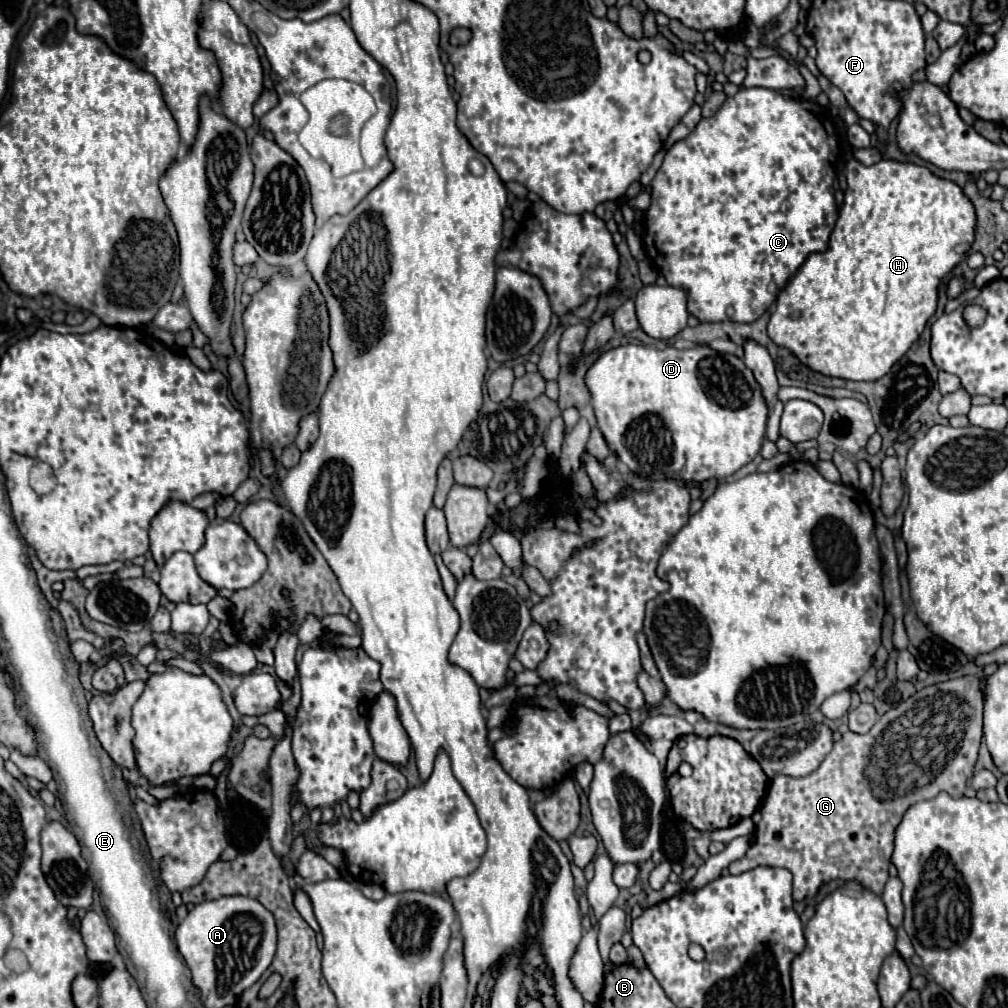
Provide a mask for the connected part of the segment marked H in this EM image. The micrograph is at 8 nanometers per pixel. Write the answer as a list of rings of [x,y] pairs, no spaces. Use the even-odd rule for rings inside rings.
[[[850,159],[846,165],[846,179],[848,179],[848,189],[844,193],[844,203],[840,207],[840,217],[836,221],[836,227],[830,235],[828,249],[824,253],[814,253],[806,259],[806,263],[798,269],[794,279],[786,285],[786,289],[778,295],[776,301],[776,311],[770,317],[768,323],[768,337],[778,345],[790,349],[802,365],[806,365],[812,371],[818,371],[828,377],[840,377],[840,379],[850,379],[850,381],[874,381],[886,375],[890,367],[906,355],[906,351],[912,347],[912,343],[922,335],[928,319],[936,311],[938,303],[938,285],[946,273],[952,271],[954,265],[958,265],[964,255],[968,253],[972,241],[974,241],[974,207],[972,203],[964,197],[962,189],[950,181],[944,181],[940,177],[934,177],[926,167],[918,167],[912,163],[898,163],[898,161],[878,161],[872,167],[864,167],[856,159]]]

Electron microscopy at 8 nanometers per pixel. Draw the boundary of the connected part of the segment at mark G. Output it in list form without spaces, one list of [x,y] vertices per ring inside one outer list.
[[[970,675],[968,677],[960,677],[960,679],[950,679],[950,681],[944,681],[944,683],[936,683],[936,685],[930,685],[930,687],[924,687],[922,691],[916,691],[908,701],[904,701],[904,703],[892,707],[888,713],[884,713],[876,721],[876,725],[870,729],[870,733],[856,735],[852,731],[846,731],[842,735],[842,739],[834,743],[832,751],[826,755],[826,759],[820,763],[820,767],[816,771],[812,771],[810,775],[798,777],[798,779],[786,777],[786,775],[776,775],[770,781],[766,799],[762,803],[762,809],[760,809],[762,819],[760,819],[760,823],[754,829],[752,843],[750,843],[750,847],[748,847],[748,851],[746,851],[746,855],[742,859],[730,863],[728,871],[732,875],[738,875],[738,873],[750,871],[750,869],[754,869],[758,865],[786,867],[794,875],[794,901],[802,901],[802,899],[814,897],[824,883],[834,881],[834,879],[842,879],[842,881],[854,881],[856,879],[862,887],[874,891],[874,895],[882,895],[882,889],[884,889],[884,885],[888,881],[888,865],[890,865],[890,855],[892,855],[894,829],[898,827],[898,823],[902,819],[902,813],[910,805],[914,805],[916,801],[932,799],[940,791],[946,791],[952,797],[962,797],[964,795],[968,777],[972,777],[972,769],[974,769],[974,763],[976,763],[976,757],[978,757],[978,745],[980,745],[980,737],[982,737],[982,699],[984,697],[982,697],[982,689],[980,689],[980,679],[978,677],[970,677]]]

